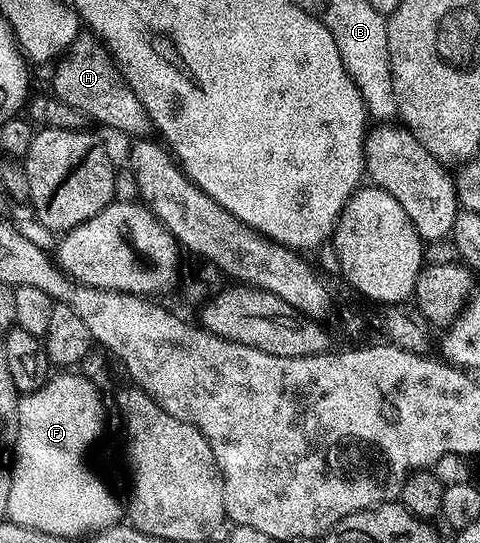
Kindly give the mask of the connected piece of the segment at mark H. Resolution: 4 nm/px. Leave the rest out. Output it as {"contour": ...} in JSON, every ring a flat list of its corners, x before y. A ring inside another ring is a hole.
{"contour":[[79,34,71,46,56,61,53,72,53,92,56,99,75,106,90,121,98,120,102,129,114,128,130,138,145,138,150,135,149,115,139,102,135,90,122,76,113,62,113,57,104,44,92,34]]}

